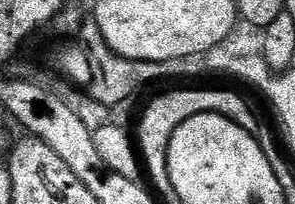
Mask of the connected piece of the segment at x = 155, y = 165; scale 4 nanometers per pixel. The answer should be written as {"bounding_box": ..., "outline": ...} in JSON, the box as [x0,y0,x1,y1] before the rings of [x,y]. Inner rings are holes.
{"bounding_box":[134,87,260,181],"outline":[[[184,87],[181,91],[168,91],[165,95],[149,101],[148,108],[140,119],[140,128],[134,131],[139,154],[146,160],[147,174],[149,171],[150,174],[157,175],[161,181],[167,180],[168,143],[174,137],[178,125],[182,125],[190,117],[205,113],[224,115],[228,119],[233,119],[239,127],[244,127],[253,133],[259,132],[260,123],[256,120],[255,113],[244,104],[243,97],[236,91],[195,91],[192,87]]]}

